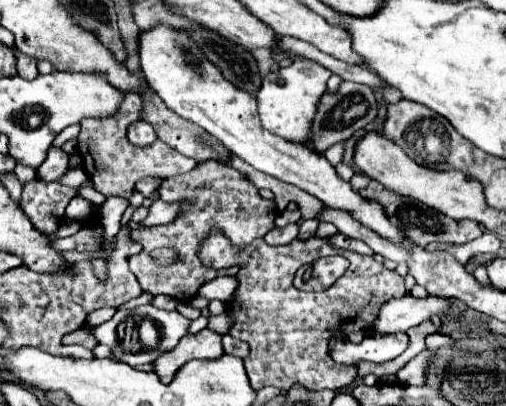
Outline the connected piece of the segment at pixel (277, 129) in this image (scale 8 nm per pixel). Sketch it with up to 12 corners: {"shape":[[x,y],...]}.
{"shape":[[309,59],[269,73],[261,125],[305,143],[331,71]]}

